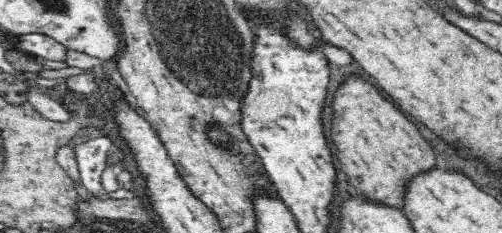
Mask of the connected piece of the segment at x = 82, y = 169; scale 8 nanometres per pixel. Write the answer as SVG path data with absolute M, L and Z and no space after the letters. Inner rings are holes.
M100 136L94 139L81 137L73 149L79 170L79 179L94 197L105 199L101 186L101 173L106 168L107 151L111 139Z

